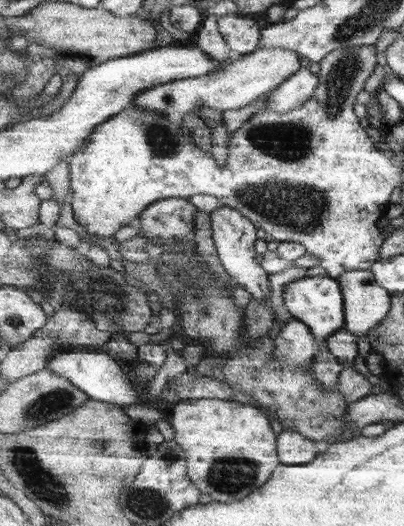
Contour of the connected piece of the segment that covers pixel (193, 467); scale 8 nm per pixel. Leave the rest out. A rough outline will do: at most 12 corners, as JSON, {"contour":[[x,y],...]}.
{"contour":[[182,399],[169,411],[188,475],[243,500],[282,462],[259,406]]}

